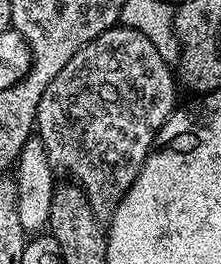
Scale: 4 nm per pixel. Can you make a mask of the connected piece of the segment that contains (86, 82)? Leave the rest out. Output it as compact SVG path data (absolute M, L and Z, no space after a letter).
M116 25L82 47L71 58L69 65L53 77L49 89L45 89L41 105L37 105L37 137L47 150L52 168L56 172L68 171L72 175L68 176L83 188L96 215L110 216L133 185L145 157L155 144L156 133L176 110L175 87L176 76L161 53L153 49L153 41L137 33L137 29Z

